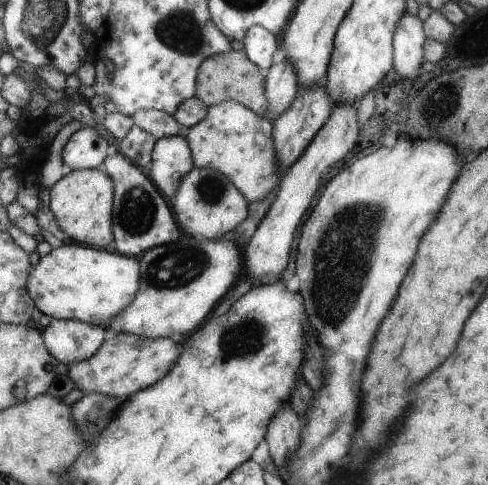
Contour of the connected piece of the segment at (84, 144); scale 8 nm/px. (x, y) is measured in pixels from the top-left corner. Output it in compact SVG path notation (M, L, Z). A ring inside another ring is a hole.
M84 127L69 138L62 150L63 163L73 169L100 168L107 156L109 140L95 127Z

